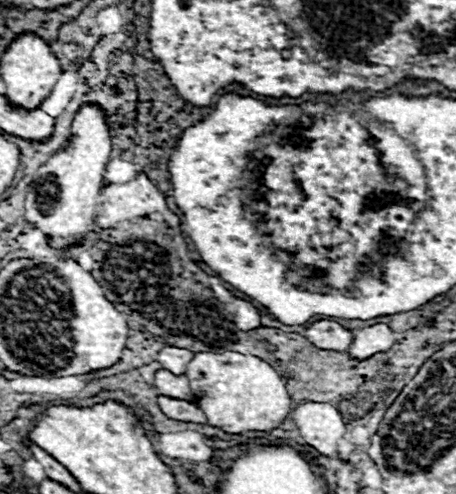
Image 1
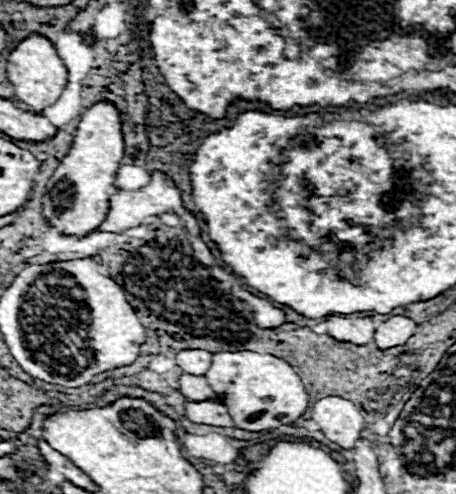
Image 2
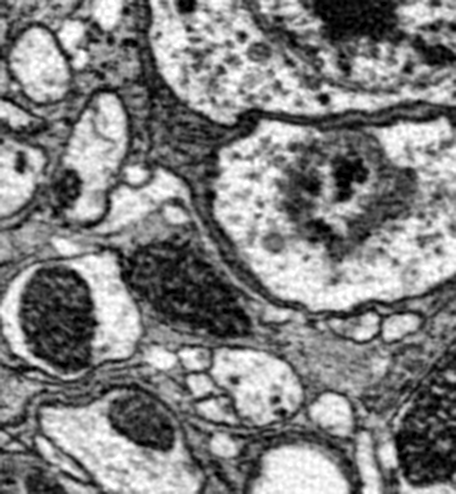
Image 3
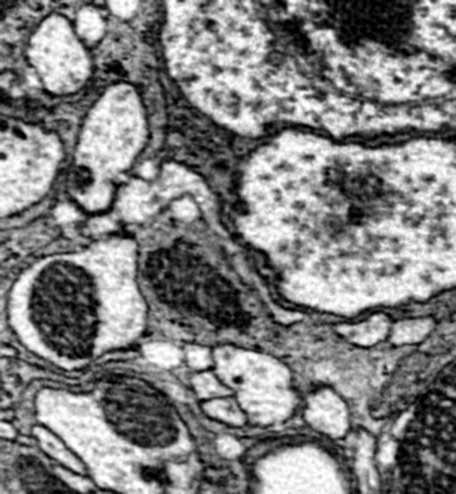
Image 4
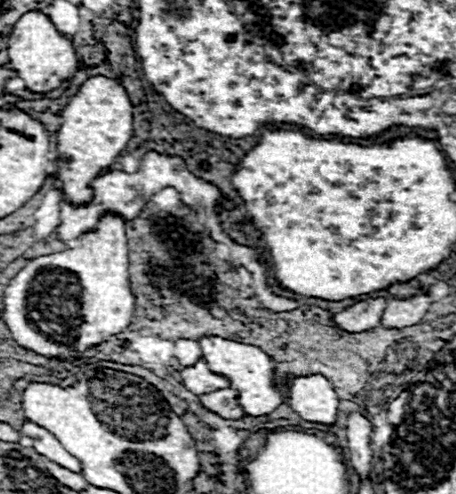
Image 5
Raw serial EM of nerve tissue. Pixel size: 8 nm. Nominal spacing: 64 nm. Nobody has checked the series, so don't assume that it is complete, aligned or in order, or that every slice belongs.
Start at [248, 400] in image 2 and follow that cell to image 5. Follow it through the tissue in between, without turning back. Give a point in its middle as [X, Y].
[251, 371]

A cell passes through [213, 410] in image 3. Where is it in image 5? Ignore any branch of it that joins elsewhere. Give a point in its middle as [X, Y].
[224, 402]

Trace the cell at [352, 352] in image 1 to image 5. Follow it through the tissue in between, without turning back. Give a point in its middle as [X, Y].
[400, 313]

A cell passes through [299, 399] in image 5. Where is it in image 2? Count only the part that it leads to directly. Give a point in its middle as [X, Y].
[342, 422]

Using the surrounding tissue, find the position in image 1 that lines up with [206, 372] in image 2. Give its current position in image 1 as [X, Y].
[188, 368]

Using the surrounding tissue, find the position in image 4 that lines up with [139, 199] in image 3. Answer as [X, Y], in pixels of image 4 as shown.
[149, 199]

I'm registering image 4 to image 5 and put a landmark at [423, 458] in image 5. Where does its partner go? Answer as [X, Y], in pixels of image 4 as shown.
[429, 471]

